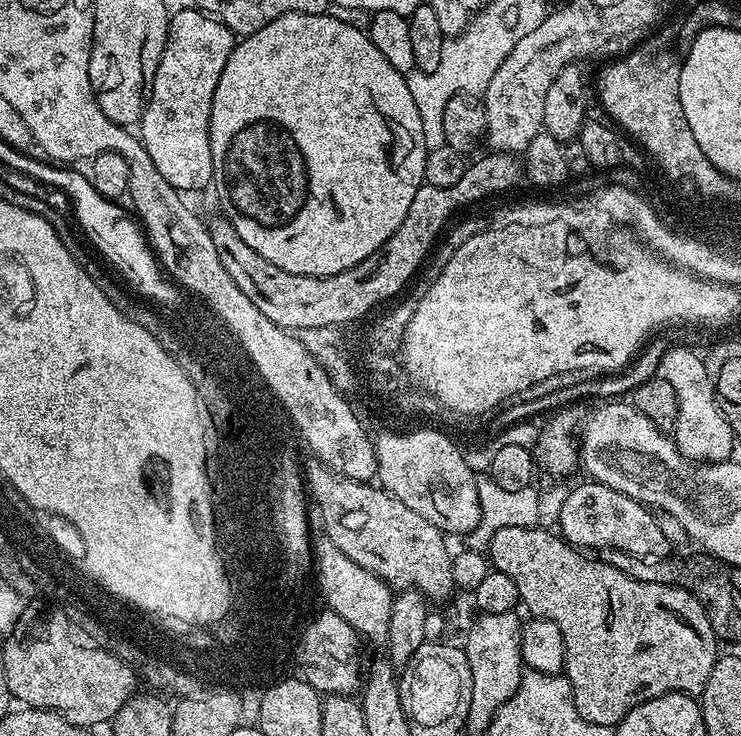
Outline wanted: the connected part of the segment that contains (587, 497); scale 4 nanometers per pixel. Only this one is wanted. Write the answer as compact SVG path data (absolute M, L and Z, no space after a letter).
M587 483L573 487L562 505L558 532L569 544L582 550L617 548L632 556L669 555L668 536L645 505L605 484Z

